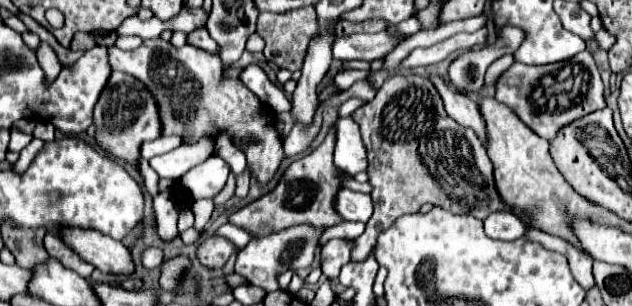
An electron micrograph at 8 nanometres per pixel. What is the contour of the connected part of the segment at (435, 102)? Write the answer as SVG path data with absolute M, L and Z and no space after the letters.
M395 74L387 78L379 88L377 96L353 114L353 120L361 126L361 136L369 154L367 174L369 174L369 182L373 184L371 198L375 204L375 212L363 236L359 236L353 242L351 262L367 260L375 248L377 236L385 232L399 216L419 212L419 208L425 202L431 202L433 206L445 208L455 214L473 214L479 220L485 220L489 212L501 212L501 210L513 212L519 218L523 216L521 210L515 210L511 206L505 206L505 202L501 202L501 196L497 194L497 186L493 182L493 166L485 152L483 142L477 138L477 134L473 134L473 130L453 122L453 118L445 114L441 96L429 78L413 76L413 74L407 76Z

